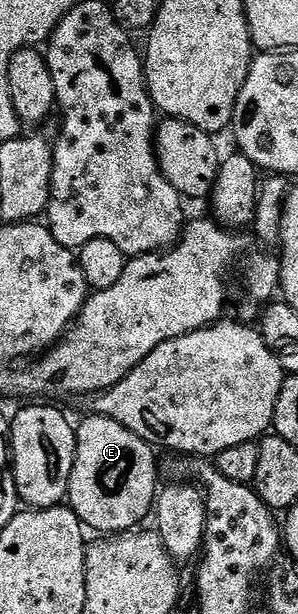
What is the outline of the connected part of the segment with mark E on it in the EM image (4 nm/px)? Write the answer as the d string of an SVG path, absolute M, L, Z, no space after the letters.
M89 416L76 426L74 443L74 467L70 477L68 505L76 512L83 527L102 530L103 535L121 534L141 527L145 518L151 517L160 489L158 482L158 458L155 447L140 436L128 432L124 424L116 424L116 420L101 416Z

